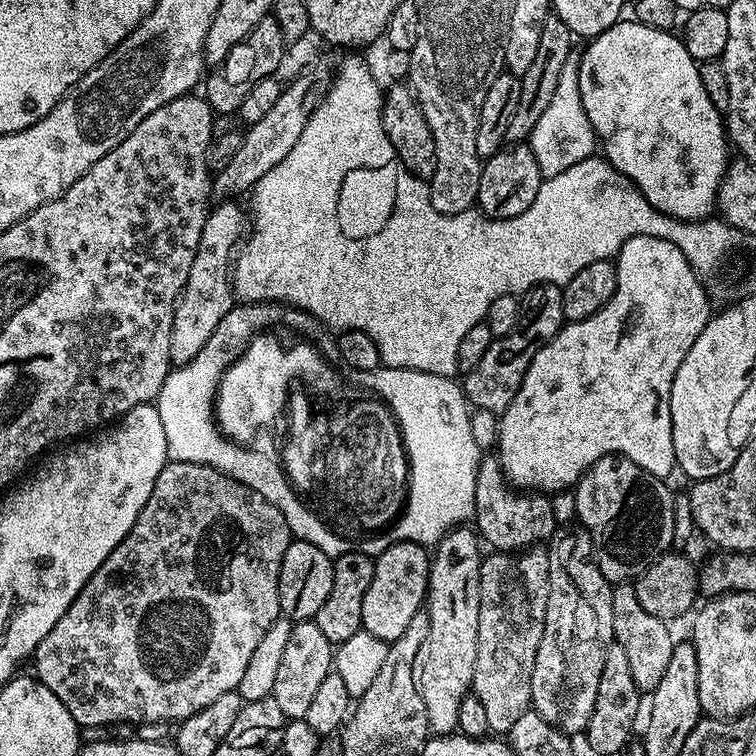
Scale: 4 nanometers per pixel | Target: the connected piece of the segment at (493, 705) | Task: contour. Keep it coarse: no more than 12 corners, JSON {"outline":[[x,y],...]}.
{"outline":[[548,548],[480,561],[472,692],[489,733],[532,702]]}

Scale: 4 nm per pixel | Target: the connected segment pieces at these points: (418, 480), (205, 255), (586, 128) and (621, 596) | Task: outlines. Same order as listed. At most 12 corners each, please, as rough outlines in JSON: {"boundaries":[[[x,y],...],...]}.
{"boundaries":[[[409,368],[364,372],[402,417],[414,490],[400,540],[435,546],[476,514],[482,451],[463,387]],[[217,203],[170,330],[190,362],[232,309],[234,253],[249,213]],[[580,52],[566,58],[528,145],[548,179],[598,146],[578,87]],[[632,582],[612,588],[615,643],[634,686],[662,682],[674,643],[671,627],[642,610]]]}

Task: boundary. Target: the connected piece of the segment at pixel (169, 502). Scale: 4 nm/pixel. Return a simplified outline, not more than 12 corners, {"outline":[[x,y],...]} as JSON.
{"outline":[[165,464],[36,647],[81,729],[235,692],[286,518]]}

